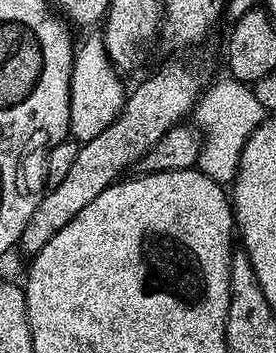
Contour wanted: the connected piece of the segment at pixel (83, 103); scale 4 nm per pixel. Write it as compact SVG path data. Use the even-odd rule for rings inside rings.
M95 34L91 40L81 41L74 54L72 78L70 79L70 136L75 141L85 142L96 138L102 130L108 130L112 122L121 114L126 105L127 89L122 89L123 77L110 63L106 44L101 35Z

